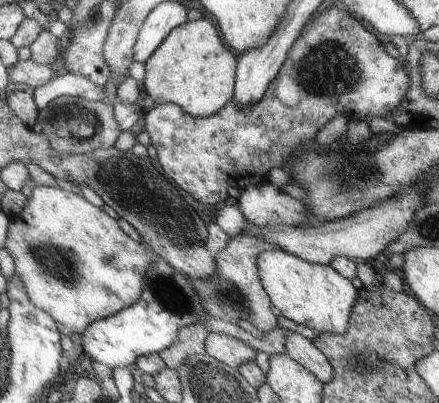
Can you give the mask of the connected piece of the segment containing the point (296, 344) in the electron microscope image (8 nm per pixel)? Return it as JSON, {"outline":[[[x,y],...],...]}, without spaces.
{"outline":[[[286,334],[284,336],[284,348],[290,358],[294,358],[298,364],[302,364],[306,370],[310,370],[324,386],[332,380],[332,366],[326,360],[326,356],[312,344],[312,340],[302,338],[300,334]]]}

